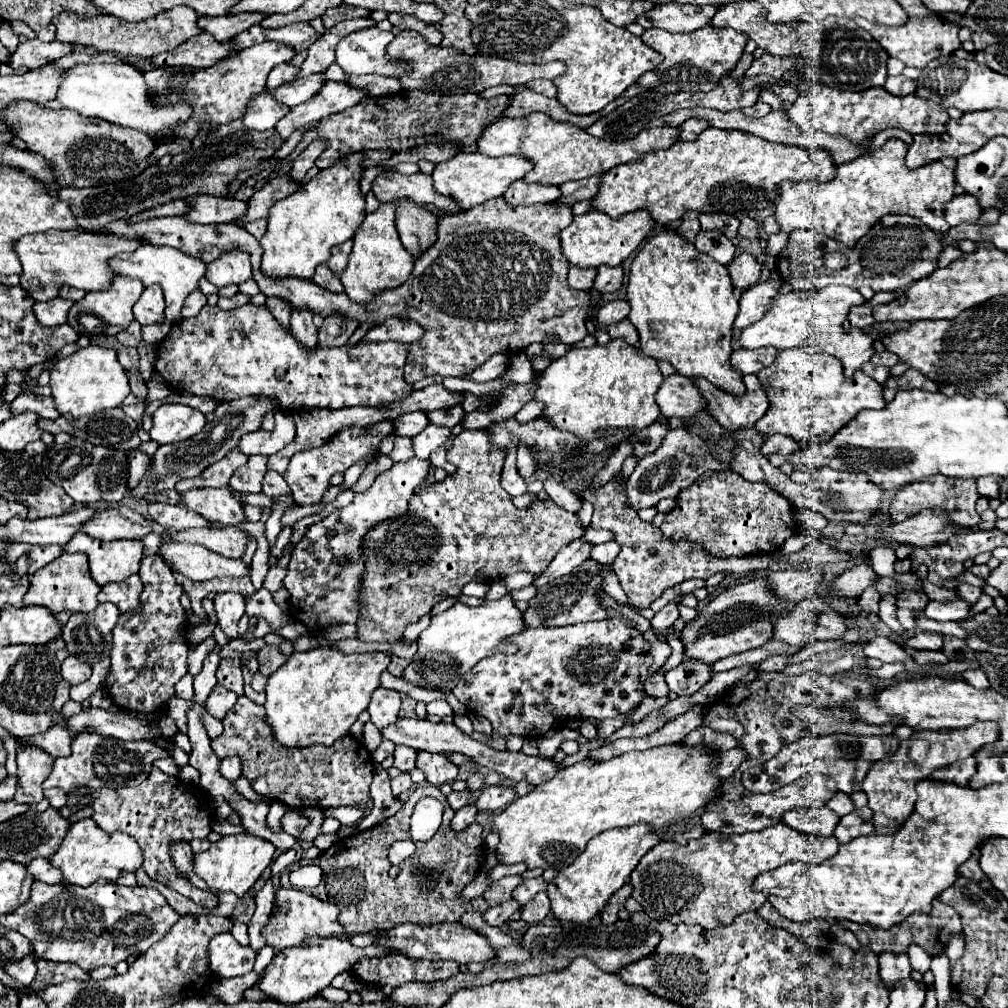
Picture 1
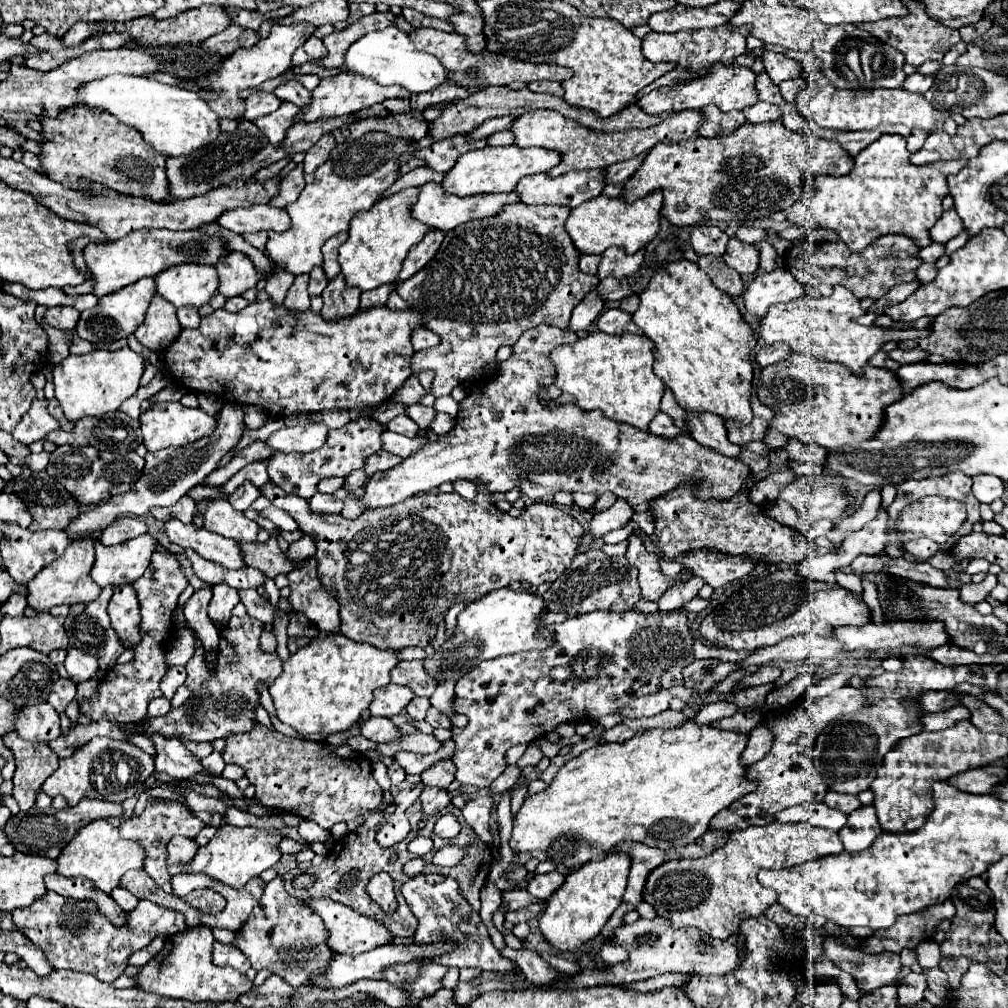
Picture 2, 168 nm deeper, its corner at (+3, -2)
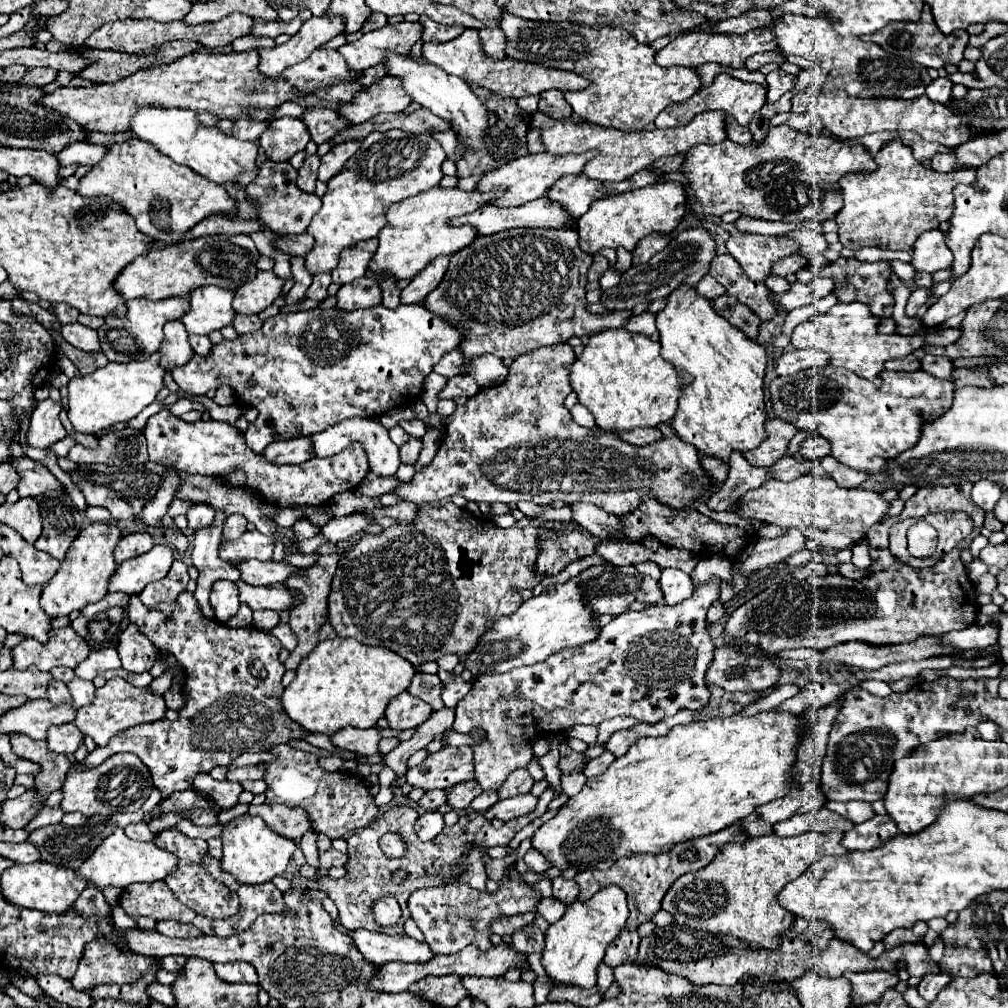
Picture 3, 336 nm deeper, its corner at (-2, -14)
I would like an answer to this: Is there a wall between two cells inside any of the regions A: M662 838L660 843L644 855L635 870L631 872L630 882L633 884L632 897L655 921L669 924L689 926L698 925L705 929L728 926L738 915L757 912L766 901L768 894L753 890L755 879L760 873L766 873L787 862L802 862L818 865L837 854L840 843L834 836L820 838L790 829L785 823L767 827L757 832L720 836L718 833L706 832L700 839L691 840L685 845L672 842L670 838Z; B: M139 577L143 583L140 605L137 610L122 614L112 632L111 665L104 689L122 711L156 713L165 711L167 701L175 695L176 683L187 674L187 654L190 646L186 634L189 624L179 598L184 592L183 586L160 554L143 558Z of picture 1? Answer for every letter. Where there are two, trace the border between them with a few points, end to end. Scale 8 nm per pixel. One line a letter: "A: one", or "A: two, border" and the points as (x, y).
A: one
B: one

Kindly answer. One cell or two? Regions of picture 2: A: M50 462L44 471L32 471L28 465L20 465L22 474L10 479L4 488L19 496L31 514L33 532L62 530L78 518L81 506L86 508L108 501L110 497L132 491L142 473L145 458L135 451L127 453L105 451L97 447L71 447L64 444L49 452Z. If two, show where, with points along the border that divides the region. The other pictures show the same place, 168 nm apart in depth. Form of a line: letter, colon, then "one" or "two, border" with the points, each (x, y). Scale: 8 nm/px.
A: two, border (44, 470), (60, 483), (80, 506)

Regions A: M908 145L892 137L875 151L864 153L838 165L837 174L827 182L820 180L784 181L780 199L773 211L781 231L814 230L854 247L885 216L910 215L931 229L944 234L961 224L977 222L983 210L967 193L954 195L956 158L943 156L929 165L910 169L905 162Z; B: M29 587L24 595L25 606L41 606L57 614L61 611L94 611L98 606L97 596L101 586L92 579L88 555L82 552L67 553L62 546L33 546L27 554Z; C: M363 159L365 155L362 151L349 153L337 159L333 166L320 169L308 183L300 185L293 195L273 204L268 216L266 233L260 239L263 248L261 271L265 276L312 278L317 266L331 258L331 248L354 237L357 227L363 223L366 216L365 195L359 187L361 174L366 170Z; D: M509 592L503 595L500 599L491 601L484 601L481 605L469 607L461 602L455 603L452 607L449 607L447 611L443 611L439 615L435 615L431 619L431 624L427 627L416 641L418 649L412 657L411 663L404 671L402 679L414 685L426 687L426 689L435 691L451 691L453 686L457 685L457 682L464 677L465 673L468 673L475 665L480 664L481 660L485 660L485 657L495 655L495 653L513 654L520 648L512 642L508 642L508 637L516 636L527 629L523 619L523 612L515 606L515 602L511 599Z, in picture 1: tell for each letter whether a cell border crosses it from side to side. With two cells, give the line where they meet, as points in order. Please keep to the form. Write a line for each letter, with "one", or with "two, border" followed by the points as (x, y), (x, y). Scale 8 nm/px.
A: two, border (954, 195), (944, 205), (943, 210), (944, 221), (950, 227)
B: two, border (64, 552), (47, 564), (30, 576)
C: one
D: one

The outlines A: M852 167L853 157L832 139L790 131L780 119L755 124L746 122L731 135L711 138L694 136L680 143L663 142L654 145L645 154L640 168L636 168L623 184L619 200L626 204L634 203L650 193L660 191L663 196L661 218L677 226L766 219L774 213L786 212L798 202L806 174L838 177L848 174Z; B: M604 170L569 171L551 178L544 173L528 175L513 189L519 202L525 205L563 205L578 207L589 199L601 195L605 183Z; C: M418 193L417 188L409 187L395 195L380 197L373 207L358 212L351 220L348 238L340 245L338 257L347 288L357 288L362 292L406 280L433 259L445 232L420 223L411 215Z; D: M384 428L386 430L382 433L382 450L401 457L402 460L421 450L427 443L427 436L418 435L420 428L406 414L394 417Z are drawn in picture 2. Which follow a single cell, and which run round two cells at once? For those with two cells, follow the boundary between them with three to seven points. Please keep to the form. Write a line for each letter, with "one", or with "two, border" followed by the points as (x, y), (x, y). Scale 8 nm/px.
A: one
B: one
C: two, border (432, 228), (406, 253), (398, 273), (399, 279)
D: two, border (386, 429), (407, 436), (417, 434)

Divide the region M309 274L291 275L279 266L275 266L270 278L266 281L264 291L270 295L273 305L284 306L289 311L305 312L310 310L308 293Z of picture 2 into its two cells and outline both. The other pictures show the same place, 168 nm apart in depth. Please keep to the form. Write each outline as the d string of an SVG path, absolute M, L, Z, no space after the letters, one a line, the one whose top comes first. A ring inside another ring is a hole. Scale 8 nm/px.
M275 266L270 278L266 281L264 291L270 295L270 301L273 305L283 306L287 291L290 290L295 281L295 275L287 273L279 266Z
M309 274L295 276L292 287L287 291L283 306L293 313L309 311L311 295L307 291L308 285Z

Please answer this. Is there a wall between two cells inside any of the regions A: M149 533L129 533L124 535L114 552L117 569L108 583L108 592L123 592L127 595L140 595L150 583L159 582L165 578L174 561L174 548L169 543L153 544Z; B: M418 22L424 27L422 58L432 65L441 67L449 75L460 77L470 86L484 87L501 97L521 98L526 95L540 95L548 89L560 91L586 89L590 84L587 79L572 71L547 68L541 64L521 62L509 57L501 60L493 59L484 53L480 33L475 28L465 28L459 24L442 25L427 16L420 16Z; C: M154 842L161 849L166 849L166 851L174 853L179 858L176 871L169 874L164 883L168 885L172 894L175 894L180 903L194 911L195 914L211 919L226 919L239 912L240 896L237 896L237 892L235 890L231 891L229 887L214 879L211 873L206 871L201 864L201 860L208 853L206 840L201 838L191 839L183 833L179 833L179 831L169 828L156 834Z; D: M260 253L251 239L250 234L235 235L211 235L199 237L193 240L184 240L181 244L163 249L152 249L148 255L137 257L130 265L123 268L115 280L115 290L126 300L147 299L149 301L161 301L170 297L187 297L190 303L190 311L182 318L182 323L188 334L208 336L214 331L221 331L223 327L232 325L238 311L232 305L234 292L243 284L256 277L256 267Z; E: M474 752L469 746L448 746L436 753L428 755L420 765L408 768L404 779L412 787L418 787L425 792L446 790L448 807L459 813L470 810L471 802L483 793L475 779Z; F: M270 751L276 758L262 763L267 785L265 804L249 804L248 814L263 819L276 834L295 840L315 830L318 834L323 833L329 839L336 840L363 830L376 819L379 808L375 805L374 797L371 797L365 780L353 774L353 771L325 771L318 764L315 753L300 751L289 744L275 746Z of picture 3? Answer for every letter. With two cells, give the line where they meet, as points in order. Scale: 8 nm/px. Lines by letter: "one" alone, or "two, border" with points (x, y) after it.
A: two, border (153, 544), (145, 552), (118, 564)
B: two, border (466, 28), (450, 40), (424, 42)
C: one
D: two, border (233, 292), (222, 289), (219, 286), (206, 285), (196, 287), (187, 297)
E: two, border (473, 780), (459, 782), (455, 786), (445, 789)
F: two, border (265, 804), (279, 803), (301, 808), (306, 813), (313, 829)

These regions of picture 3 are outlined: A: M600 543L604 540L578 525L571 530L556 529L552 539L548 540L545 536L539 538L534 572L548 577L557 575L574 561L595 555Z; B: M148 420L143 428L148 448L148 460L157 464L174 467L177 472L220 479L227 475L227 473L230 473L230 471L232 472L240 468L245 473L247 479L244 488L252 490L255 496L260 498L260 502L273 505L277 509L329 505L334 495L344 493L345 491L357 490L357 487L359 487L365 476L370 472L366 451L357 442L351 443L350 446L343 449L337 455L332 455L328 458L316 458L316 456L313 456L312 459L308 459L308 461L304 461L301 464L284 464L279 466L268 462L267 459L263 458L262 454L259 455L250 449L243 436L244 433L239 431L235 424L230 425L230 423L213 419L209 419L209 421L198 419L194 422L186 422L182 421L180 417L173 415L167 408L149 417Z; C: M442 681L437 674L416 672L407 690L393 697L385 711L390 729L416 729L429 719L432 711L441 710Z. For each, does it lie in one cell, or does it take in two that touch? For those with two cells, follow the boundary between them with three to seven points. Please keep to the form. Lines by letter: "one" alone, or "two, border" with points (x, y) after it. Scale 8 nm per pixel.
A: one
B: one
C: two, border (405, 690), (422, 698), (434, 709)

